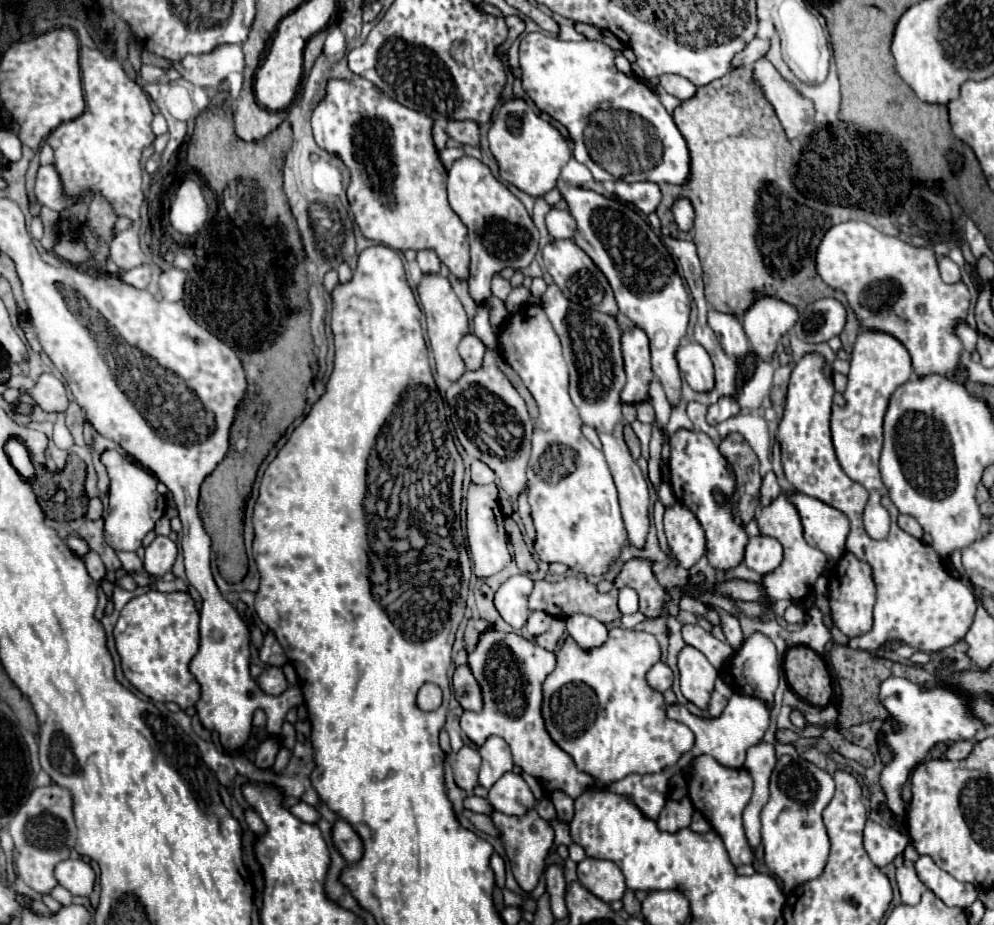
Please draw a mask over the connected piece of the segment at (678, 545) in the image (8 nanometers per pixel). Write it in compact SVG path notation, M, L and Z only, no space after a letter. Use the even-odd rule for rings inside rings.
M676 502L676 506L666 508L664 514L664 532L668 538L668 546L670 546L670 554L674 556L674 560L682 566L682 568L692 568L706 552L706 540L702 540L702 528L698 528L698 520L694 520L694 516L690 516L690 512L686 512L686 508L682 508L682 504Z

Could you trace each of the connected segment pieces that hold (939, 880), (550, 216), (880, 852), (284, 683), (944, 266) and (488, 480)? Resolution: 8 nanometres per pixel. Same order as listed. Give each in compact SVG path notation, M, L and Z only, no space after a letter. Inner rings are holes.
M920 856L916 860L916 872L918 878L946 904L946 906L958 906L968 908L976 898L978 890L972 884L958 882L948 872L942 872L930 856Z
M552 208L546 214L546 224L548 224L548 232L554 238L572 238L574 236L574 218L566 210Z
M872 820L866 822L864 850L878 868L890 864L898 854L902 854L904 848L908 846L908 842L910 842L910 838L902 830L884 828Z
M276 666L266 668L262 672L258 684L266 694L272 694L272 696L280 696L288 688L288 680L286 680L282 668L276 668Z
M942 256L938 260L938 266L940 266L940 274L942 274L942 280L946 284L956 284L960 282L960 268L948 258L948 256Z
M472 460L472 482L474 484L492 484L496 480L494 472L490 472L490 468L486 464L482 464L480 460Z

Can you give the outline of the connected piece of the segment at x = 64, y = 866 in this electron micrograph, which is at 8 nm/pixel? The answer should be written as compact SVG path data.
M82 858L64 860L56 866L54 876L60 886L70 890L74 896L90 896L94 888L94 870Z

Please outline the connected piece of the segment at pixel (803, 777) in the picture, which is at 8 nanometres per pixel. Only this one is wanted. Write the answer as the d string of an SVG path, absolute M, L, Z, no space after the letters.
M782 756L776 762L770 780L770 800L762 810L762 844L766 852L766 866L790 892L800 884L816 880L830 854L830 838L822 820L824 808L834 796L834 778L806 760Z

